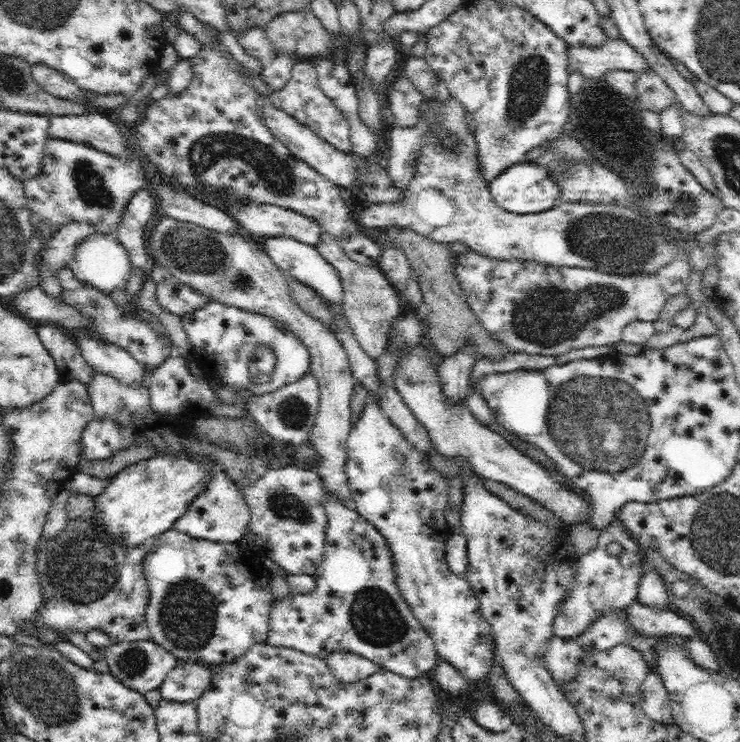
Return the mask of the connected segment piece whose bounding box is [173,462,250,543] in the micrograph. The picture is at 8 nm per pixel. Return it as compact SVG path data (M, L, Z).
M214 462L209 478L211 479L204 490L196 495L187 512L174 522L173 527L194 538L214 542L239 542L241 536L247 531L246 526L250 520L250 511L246 505L246 499L238 491L236 483L229 477L223 465Z

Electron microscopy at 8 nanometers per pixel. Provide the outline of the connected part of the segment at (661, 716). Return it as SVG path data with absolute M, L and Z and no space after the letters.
M652 669L640 686L639 705L652 722L656 721L667 726L674 724L669 694L661 675Z

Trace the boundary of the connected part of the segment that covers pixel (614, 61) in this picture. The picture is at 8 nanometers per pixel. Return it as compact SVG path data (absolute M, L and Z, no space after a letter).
M609 39L602 46L568 46L568 72L581 72L586 78L600 78L608 71L625 70L638 75L650 71L646 59L628 42Z

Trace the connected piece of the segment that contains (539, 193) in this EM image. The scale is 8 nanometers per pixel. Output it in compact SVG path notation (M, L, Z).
M532 161L514 163L514 166L510 166L504 170L504 173L493 178L488 187L494 203L499 208L514 214L539 213L554 208L555 204L560 202L560 192L562 192L560 185L556 185L548 171Z

